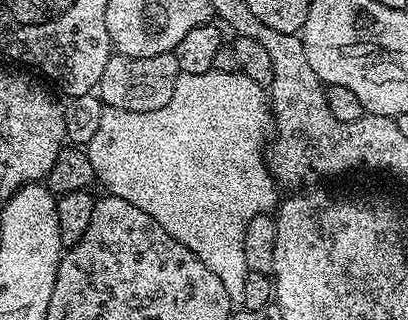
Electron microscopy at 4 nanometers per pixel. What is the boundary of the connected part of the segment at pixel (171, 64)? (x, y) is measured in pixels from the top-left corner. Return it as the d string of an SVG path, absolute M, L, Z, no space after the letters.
M174 52L147 57L114 53L104 67L104 75L100 75L96 96L107 109L136 111L137 113L160 111L160 107L164 107L164 103L172 99L172 91L176 91L178 74Z

